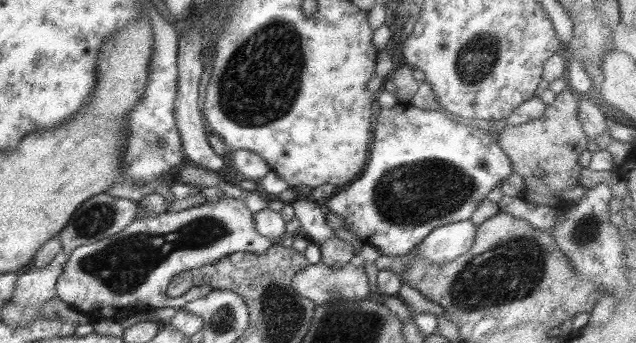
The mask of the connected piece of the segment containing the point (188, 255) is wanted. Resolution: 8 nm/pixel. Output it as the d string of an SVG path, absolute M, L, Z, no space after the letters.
M220 197L216 203L204 202L178 212L164 211L160 215L144 215L132 220L123 231L73 249L66 258L61 274L55 283L55 295L74 310L82 313L94 311L98 319L121 321L131 311L144 311L150 308L173 307L180 309L185 303L203 297L212 288L209 285L190 287L176 297L168 297L166 291L172 277L184 270L204 265L214 265L234 252L252 253L262 256L271 247L270 240L262 237L253 222L253 213L248 211L242 199Z

